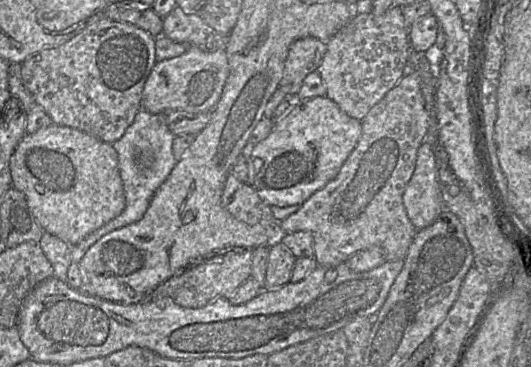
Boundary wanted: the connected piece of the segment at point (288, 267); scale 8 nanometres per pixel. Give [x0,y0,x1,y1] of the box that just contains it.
[263,242,296,290]

